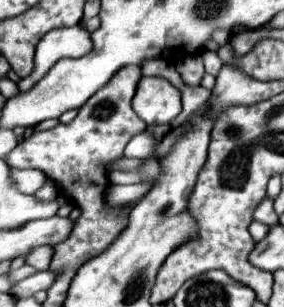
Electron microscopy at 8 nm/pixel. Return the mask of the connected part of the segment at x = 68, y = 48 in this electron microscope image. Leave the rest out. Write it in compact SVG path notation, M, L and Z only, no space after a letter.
M79 24L71 28L51 30L43 40L37 44L35 52L35 70L31 76L23 78L17 84L17 94L27 92L31 88L31 78L39 80L47 74L47 70L59 62L61 58L79 58L91 50L91 34L83 30Z

